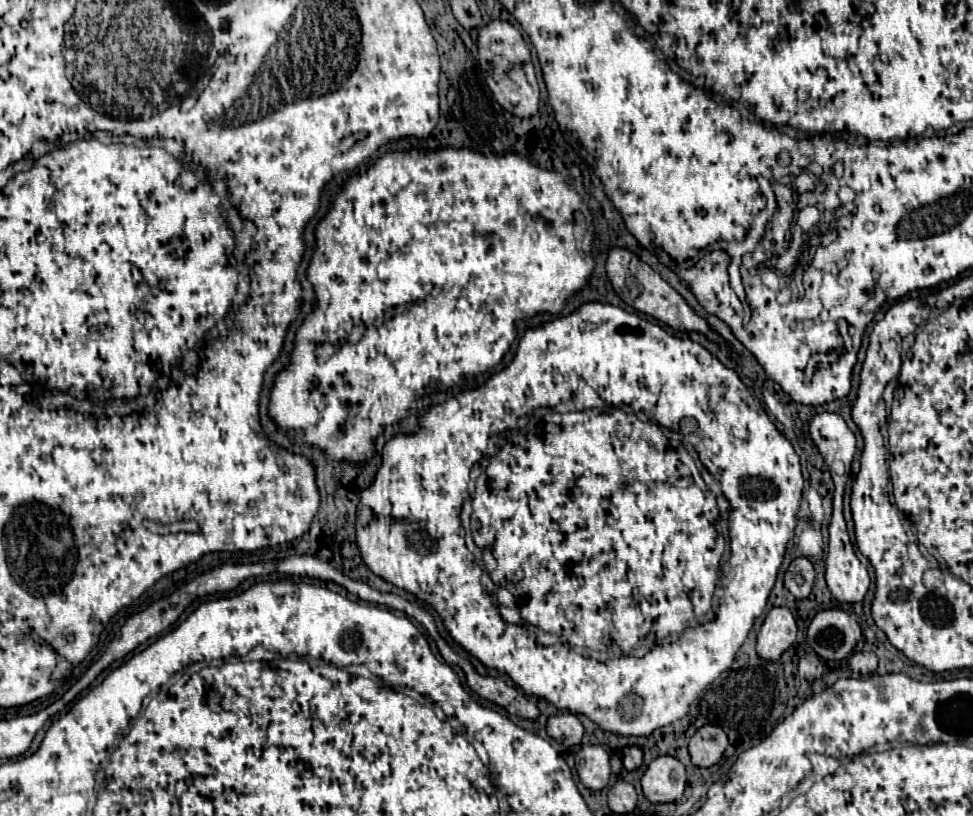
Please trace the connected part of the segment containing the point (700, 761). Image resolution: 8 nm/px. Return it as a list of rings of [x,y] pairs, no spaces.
[[[703,726],[689,740],[691,762],[699,768],[709,768],[721,760],[727,744],[727,734],[719,726]]]

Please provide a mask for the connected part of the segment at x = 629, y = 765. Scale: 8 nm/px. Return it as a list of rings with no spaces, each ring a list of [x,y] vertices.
[[[627,746],[623,748],[623,766],[625,770],[637,770],[643,762],[643,754],[637,746]]]

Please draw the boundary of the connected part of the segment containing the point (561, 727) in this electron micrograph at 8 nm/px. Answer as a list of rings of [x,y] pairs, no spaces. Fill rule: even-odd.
[[[559,714],[547,720],[547,734],[563,746],[579,746],[583,740],[583,726],[573,714]]]

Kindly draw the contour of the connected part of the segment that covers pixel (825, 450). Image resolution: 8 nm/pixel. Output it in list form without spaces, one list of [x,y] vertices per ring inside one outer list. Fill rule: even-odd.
[[[829,412],[817,414],[811,420],[809,432],[823,456],[833,456],[843,464],[851,464],[855,456],[857,440],[839,414],[829,414]]]

